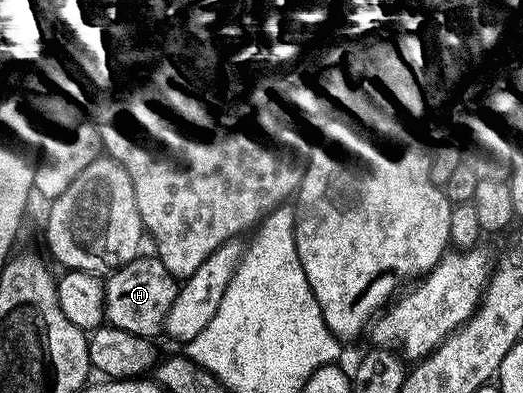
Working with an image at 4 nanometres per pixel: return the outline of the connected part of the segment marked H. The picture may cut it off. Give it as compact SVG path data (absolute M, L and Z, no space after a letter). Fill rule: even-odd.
M140 254L106 277L103 286L103 314L106 323L130 334L155 338L158 332L164 331L163 323L169 314L169 306L173 306L173 298L178 292L176 277L165 270L159 257Z

